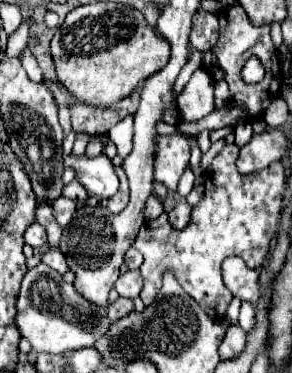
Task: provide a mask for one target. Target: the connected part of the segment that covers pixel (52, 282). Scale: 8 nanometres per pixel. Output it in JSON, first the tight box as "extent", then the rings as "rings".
{"extent":[17,264,111,354],"rings":[[[39,264],[23,278],[17,300],[17,326],[21,336],[27,338],[37,352],[63,354],[71,350],[71,344],[73,350],[75,346],[93,346],[97,338],[107,334],[111,320],[107,316],[107,308],[101,308],[97,316],[93,308],[89,308],[89,302],[73,288],[73,284],[67,284],[59,272],[53,272],[53,268]]]}

